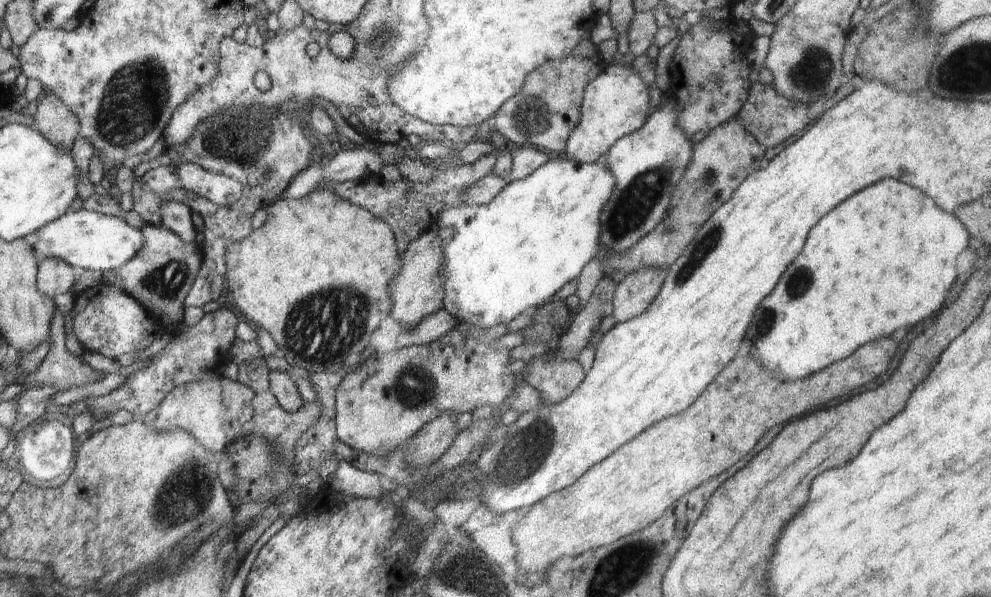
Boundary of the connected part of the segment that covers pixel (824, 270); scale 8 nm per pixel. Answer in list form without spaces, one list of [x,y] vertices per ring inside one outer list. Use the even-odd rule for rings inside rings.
[[[886,178],[880,180],[856,194],[852,194],[848,200],[844,200],[840,206],[836,206],[832,212],[828,212],[808,234],[806,246],[802,250],[802,254],[788,266],[788,270],[782,274],[778,286],[774,288],[774,292],[760,304],[760,308],[756,310],[750,328],[748,328],[748,336],[744,338],[744,344],[748,348],[748,354],[756,360],[760,360],[768,370],[774,370],[778,374],[784,374],[784,379],[804,378],[810,375],[810,372],[818,372],[822,368],[826,368],[832,362],[838,362],[846,356],[850,356],[856,348],[860,348],[862,344],[876,340],[880,336],[888,336],[892,334],[892,330],[908,326],[908,324],[916,324],[916,322],[926,321],[932,314],[936,314],[941,310],[944,304],[944,298],[949,288],[954,284],[960,270],[954,270],[954,258],[969,245],[968,232],[964,228],[964,224],[960,224],[960,220],[950,214],[944,212],[942,208],[938,208],[936,204],[932,204],[932,200],[928,196],[924,196],[924,192],[920,192],[918,188],[912,188],[908,184],[902,184],[898,180]]]

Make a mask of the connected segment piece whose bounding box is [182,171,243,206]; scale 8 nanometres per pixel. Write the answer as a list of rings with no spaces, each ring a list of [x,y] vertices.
[[[202,172],[200,180],[182,182],[182,186],[194,186],[194,192],[219,205],[233,205],[242,194],[242,183],[220,173]]]

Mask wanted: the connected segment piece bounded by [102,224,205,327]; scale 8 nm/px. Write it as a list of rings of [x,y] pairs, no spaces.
[[[145,224],[141,229],[145,241],[143,251],[123,267],[106,271],[102,282],[117,286],[133,296],[162,326],[183,321],[184,301],[203,265],[203,243],[183,241],[162,225]]]

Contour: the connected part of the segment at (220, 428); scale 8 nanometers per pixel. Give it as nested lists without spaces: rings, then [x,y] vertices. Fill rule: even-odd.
[[[219,371],[208,380],[192,381],[173,388],[159,404],[158,415],[152,424],[158,430],[174,428],[189,432],[202,446],[220,452],[234,443],[243,429],[251,425],[254,391],[240,381],[232,381]]]

